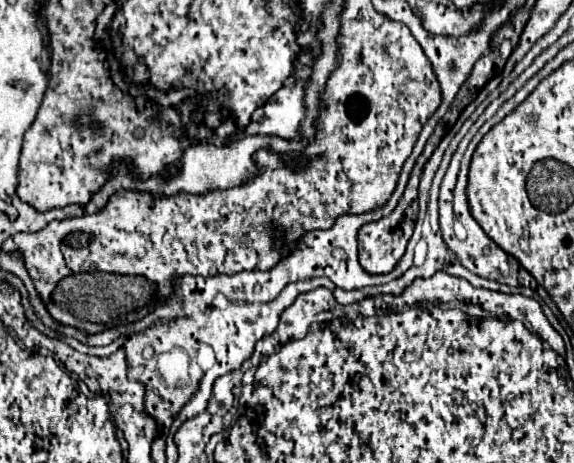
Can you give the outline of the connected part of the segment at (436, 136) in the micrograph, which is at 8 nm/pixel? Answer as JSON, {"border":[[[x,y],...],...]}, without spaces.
{"border":[[[444,126],[440,132],[434,132],[422,152],[422,156],[418,158],[412,174],[410,174],[410,180],[408,180],[408,186],[406,186],[406,192],[402,196],[402,200],[398,202],[398,208],[378,220],[378,222],[370,222],[370,224],[364,224],[358,232],[358,258],[360,258],[360,266],[368,272],[368,274],[388,274],[394,270],[394,266],[398,264],[398,260],[404,256],[404,250],[406,250],[406,244],[412,236],[412,230],[414,230],[414,222],[416,222],[416,214],[418,214],[418,182],[420,182],[420,176],[422,176],[422,170],[424,170],[424,164],[428,162],[428,158],[432,156],[434,148],[438,146],[438,142],[442,140],[444,136]]]}

